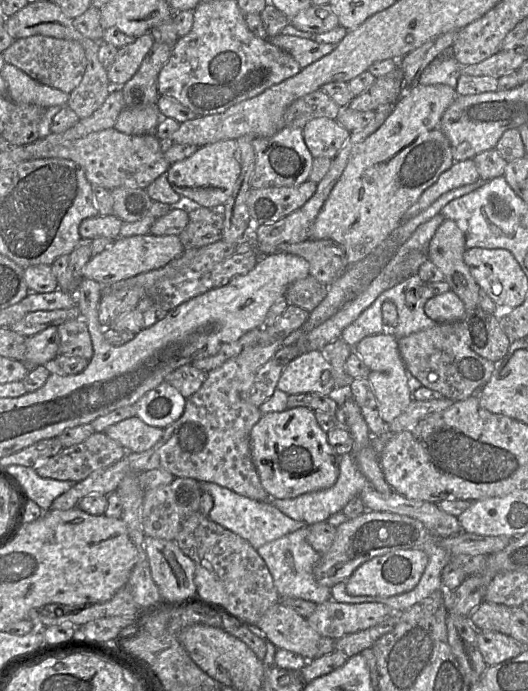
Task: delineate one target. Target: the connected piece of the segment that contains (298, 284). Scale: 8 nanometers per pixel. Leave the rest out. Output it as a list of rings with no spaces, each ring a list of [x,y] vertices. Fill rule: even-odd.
[[[308,275],[291,283],[285,292],[285,297],[289,305],[311,312],[325,299],[328,290],[329,285]]]

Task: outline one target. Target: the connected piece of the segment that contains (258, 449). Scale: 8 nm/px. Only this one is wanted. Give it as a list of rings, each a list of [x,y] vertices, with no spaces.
[[[306,407],[263,414],[251,430],[250,449],[261,484],[270,498],[295,498],[308,492],[328,489],[339,476],[339,455],[328,442],[327,432],[318,425],[314,412]]]

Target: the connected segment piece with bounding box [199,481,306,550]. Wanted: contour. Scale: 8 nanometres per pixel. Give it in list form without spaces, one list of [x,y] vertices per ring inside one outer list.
[[[199,481],[199,486],[202,492],[209,493],[213,499],[213,507],[207,517],[248,541],[256,550],[306,526],[303,521],[282,513],[270,501],[253,500],[212,482]]]

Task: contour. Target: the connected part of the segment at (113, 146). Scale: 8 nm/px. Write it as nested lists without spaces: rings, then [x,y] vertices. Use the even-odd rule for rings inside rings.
[[[109,128],[41,153],[40,158],[74,161],[84,170],[91,185],[101,186],[108,191],[115,188],[145,190],[154,180],[166,174],[171,166],[164,156],[165,147],[166,144],[155,134],[128,135]]]

